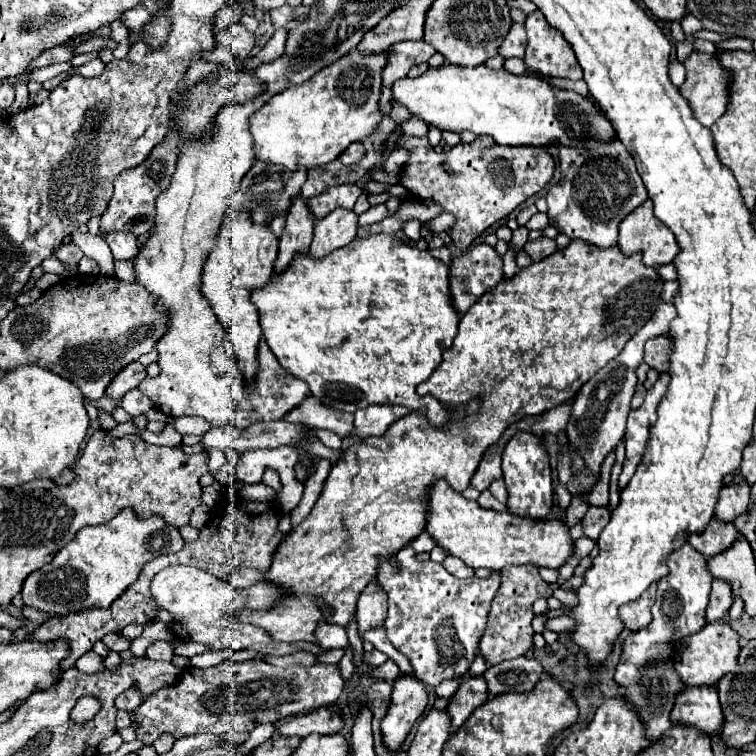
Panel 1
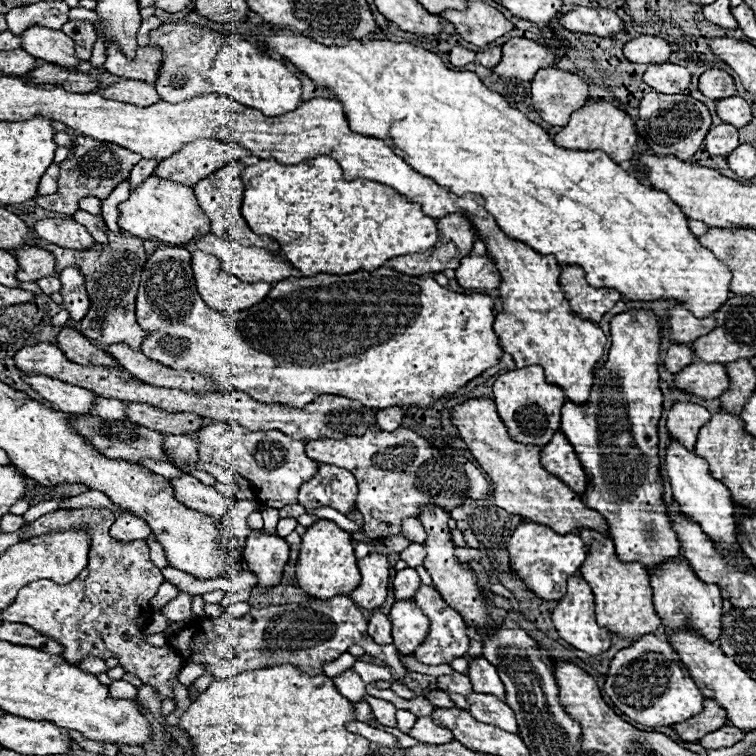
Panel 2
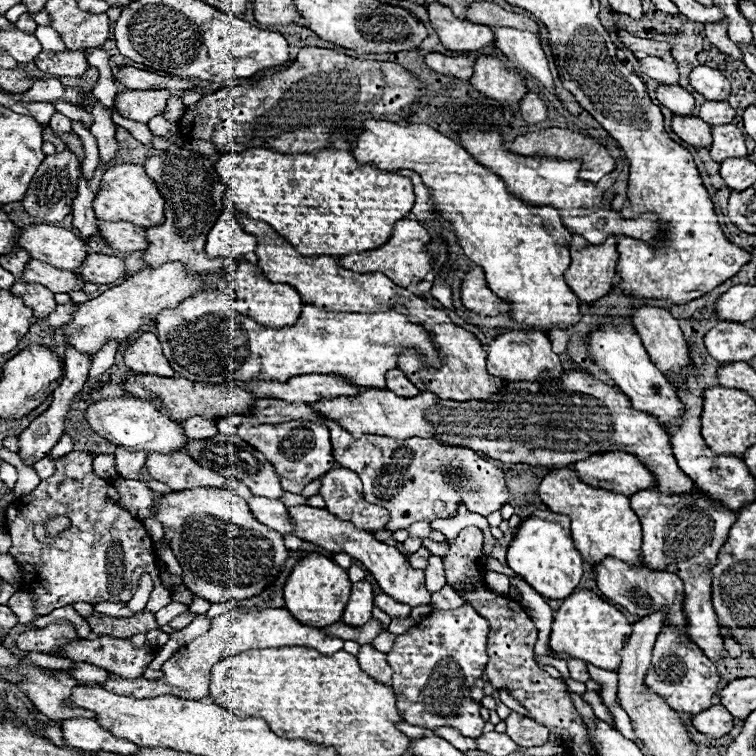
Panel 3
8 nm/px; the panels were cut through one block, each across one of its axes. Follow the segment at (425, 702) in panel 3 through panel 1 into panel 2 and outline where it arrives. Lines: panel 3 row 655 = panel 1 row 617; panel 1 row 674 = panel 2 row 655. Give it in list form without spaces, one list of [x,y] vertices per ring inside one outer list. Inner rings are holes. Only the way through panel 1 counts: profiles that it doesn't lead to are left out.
[[[422,584],[418,588],[418,592],[414,594],[414,602],[430,618],[430,632],[428,632],[424,644],[420,644],[420,648],[414,652],[414,656],[422,664],[430,664],[430,666],[446,664],[446,662],[450,662],[454,658],[466,656],[468,654],[468,646],[470,646],[470,640],[468,640],[468,634],[466,634],[466,624],[464,624],[462,616],[442,600],[442,596],[438,594],[438,590],[434,586]]]

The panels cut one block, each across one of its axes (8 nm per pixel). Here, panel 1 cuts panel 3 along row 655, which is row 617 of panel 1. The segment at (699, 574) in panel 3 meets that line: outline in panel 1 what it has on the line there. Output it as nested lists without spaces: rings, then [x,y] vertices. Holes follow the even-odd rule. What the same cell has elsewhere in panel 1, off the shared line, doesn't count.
[[[714,580],[712,592],[710,592],[710,604],[708,604],[708,610],[706,610],[708,622],[710,620],[724,620],[730,606],[732,606],[730,586],[724,580]]]

